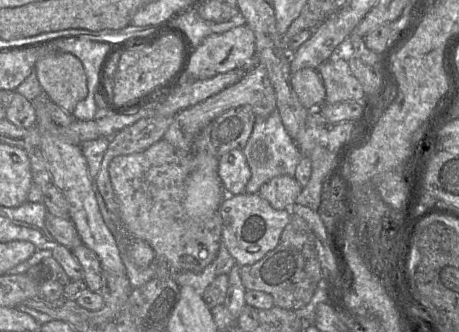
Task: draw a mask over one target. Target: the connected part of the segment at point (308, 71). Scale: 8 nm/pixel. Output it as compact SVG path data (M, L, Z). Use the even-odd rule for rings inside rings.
M303 68L291 75L291 86L300 103L308 110L319 109L325 104L326 89L314 68Z

